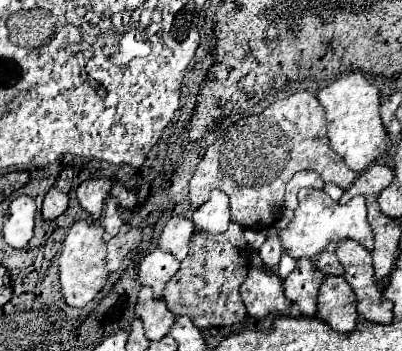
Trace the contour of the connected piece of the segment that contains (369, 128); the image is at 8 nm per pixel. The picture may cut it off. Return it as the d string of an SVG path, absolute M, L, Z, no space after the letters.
M362 73L342 75L318 91L318 101L326 111L330 149L336 151L352 171L364 171L386 147L384 125L380 121L380 93Z

